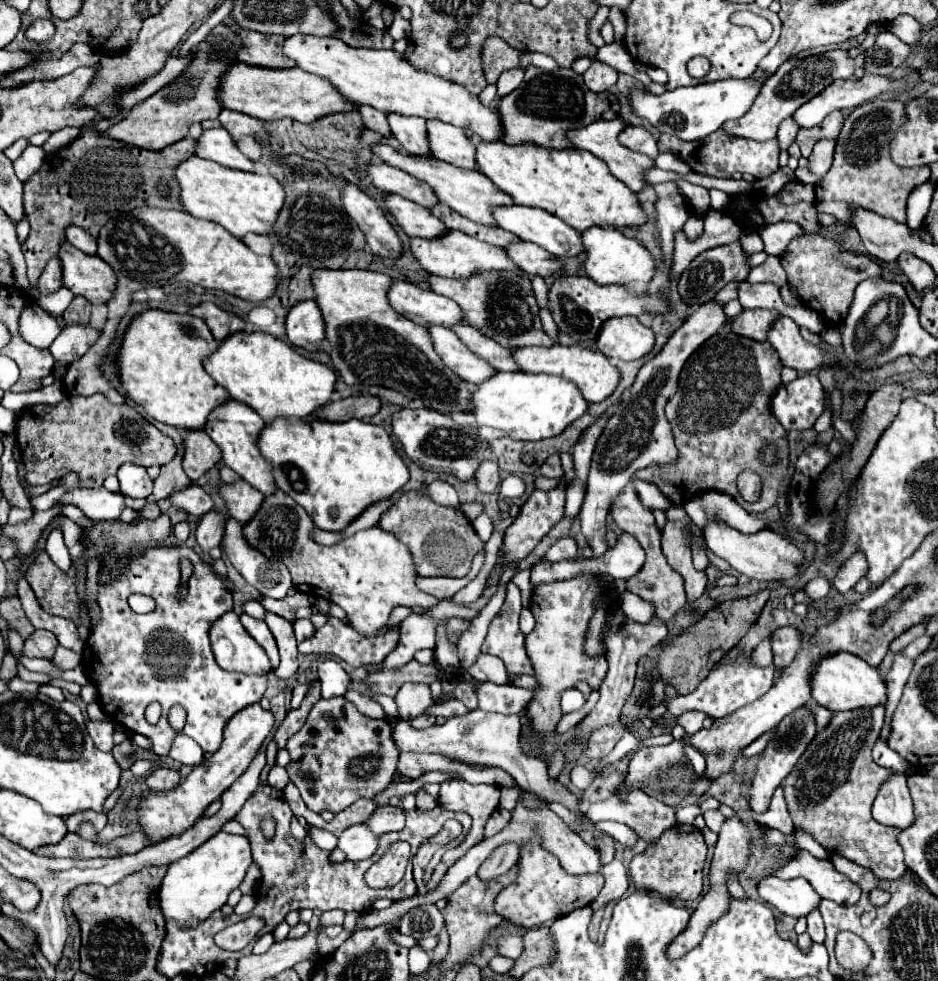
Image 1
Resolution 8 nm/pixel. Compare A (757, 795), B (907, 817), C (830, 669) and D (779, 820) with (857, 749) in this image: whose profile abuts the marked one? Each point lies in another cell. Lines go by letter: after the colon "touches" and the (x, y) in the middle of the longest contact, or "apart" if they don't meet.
A: touches (799, 758)
B: touches (873, 803)
C: touches (859, 709)
D: touches (787, 807)

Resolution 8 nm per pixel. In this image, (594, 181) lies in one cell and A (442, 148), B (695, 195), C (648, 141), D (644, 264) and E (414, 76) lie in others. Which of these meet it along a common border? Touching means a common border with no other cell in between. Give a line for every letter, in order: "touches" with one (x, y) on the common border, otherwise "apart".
A: touches (476, 156)
B: apart
C: apart
D: touches (602, 227)
E: touches (491, 141)

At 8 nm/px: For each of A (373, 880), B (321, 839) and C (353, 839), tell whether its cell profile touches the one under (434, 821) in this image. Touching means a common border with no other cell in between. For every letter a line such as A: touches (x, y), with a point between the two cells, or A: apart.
A: touches (380, 858)
B: touches (317, 844)
C: touches (369, 857)

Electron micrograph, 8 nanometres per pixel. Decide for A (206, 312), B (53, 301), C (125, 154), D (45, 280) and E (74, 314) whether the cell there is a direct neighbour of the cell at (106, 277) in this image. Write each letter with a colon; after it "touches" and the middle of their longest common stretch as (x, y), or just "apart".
A: apart
B: touches (69, 290)
C: touches (60, 247)
D: touches (61, 268)
E: touches (84, 298)

